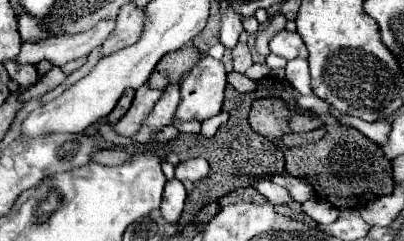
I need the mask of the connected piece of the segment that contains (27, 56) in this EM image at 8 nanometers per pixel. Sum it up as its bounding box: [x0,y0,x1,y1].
[16,19,114,67]

